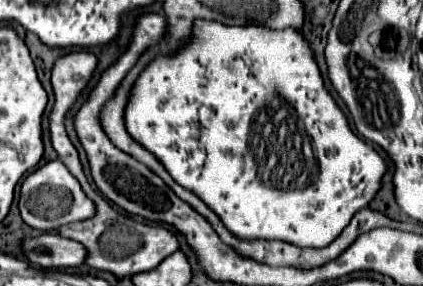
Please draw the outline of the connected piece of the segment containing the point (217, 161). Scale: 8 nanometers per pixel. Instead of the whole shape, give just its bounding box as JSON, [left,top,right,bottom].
[125,20,387,248]

